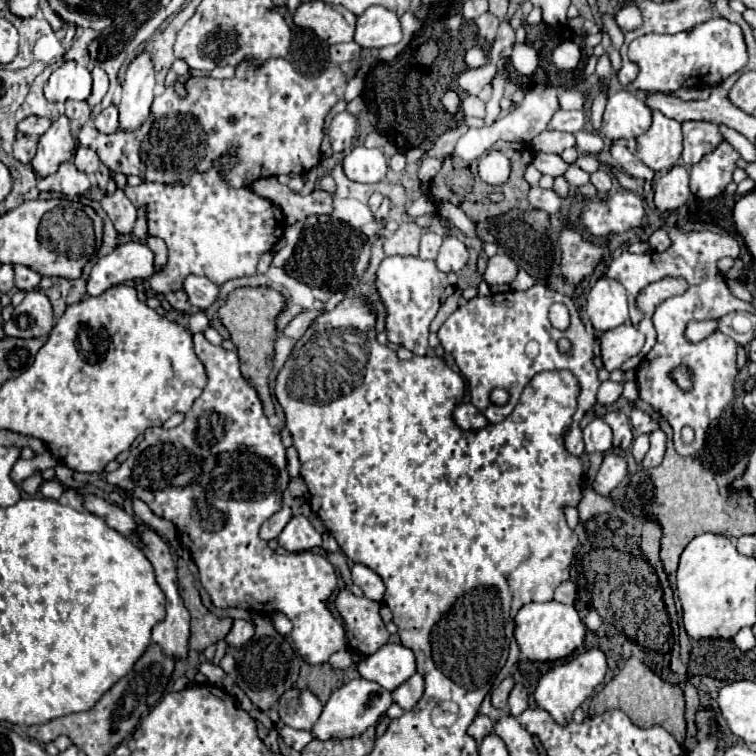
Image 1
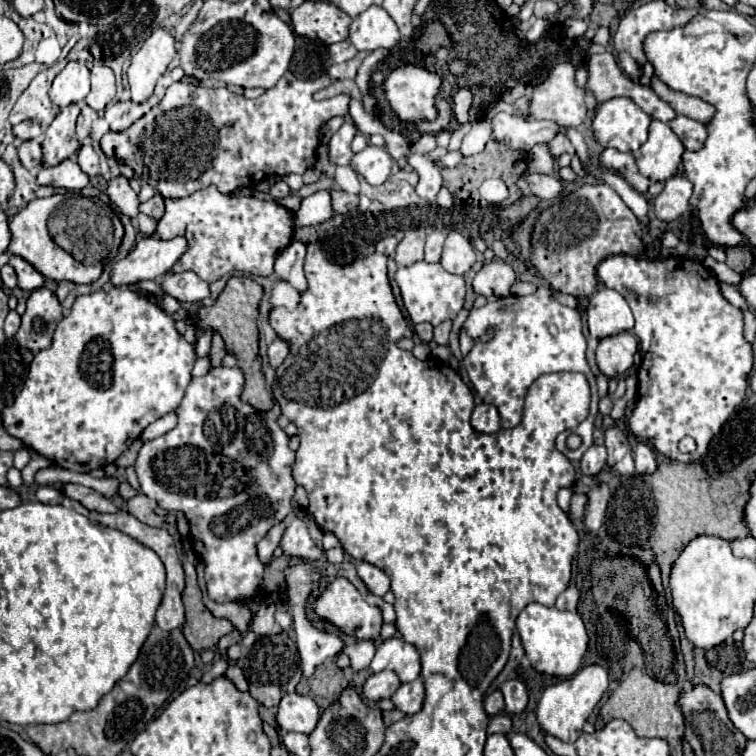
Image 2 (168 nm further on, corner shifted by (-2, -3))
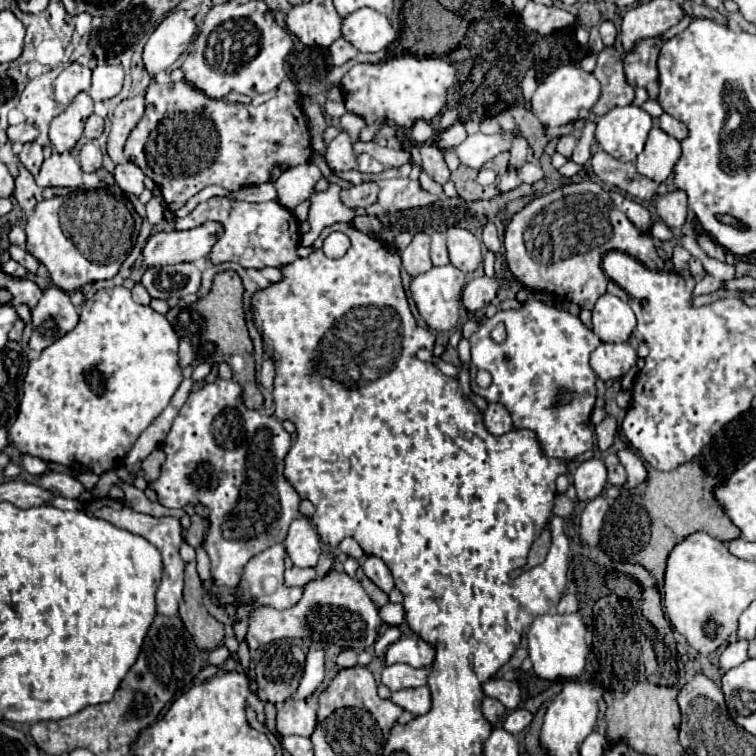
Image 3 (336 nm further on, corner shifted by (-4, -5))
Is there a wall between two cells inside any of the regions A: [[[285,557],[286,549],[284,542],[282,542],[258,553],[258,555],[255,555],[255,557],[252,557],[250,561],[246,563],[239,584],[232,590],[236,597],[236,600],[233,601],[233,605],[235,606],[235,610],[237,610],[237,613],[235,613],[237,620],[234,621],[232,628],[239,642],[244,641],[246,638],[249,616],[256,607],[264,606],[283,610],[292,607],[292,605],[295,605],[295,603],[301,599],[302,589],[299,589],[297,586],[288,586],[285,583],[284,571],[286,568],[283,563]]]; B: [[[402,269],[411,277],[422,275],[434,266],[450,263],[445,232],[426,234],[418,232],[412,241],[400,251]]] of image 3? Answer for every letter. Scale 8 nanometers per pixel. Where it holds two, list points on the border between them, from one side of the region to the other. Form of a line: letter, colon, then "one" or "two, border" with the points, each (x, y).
A: one
B: two, border (430, 234), (429, 255), (433, 266)

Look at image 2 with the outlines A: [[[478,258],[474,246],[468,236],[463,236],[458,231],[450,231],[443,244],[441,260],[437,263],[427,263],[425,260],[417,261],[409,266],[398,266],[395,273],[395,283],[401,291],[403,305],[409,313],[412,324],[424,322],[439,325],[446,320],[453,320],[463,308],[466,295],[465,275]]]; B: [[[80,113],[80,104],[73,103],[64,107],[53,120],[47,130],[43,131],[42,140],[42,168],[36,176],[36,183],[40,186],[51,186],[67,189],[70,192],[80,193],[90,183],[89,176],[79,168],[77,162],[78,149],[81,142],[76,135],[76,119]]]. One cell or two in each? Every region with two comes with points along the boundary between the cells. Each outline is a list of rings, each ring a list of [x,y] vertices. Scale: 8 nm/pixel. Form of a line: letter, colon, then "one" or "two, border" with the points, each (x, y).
A: two, border (440, 262), (449, 272), (463, 276)
B: two, border (74, 157), (65, 158), (52, 166), (42, 166)

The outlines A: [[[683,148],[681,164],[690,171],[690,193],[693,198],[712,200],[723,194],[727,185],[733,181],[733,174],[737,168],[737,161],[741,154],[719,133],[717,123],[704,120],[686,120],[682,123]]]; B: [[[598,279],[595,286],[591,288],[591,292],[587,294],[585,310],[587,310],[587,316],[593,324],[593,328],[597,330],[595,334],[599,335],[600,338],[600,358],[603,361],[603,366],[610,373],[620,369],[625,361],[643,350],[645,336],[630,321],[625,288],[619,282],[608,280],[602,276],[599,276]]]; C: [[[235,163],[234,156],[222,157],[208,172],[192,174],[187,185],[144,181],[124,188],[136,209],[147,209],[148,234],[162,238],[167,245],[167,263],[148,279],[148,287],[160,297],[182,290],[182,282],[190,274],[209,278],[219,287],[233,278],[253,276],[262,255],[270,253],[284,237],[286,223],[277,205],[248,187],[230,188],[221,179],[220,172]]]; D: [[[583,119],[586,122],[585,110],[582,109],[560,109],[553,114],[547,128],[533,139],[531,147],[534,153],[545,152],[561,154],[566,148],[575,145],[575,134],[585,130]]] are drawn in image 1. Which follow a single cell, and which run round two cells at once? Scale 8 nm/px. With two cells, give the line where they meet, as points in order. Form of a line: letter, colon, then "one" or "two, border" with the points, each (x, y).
A: two, border (723, 140), (706, 154), (689, 168)
B: two, border (629, 321), (625, 321), (598, 334)
C: one
D: two, border (545, 129), (569, 131), (574, 135)

